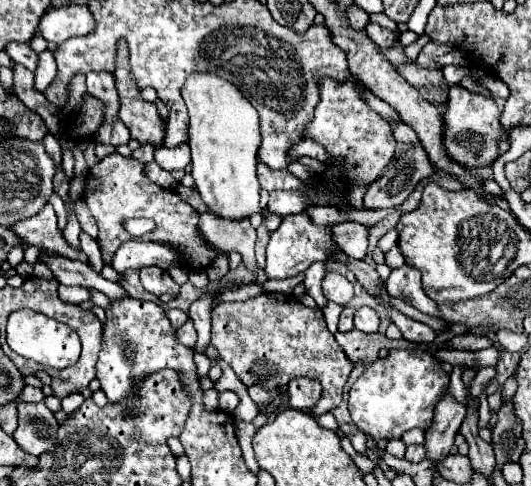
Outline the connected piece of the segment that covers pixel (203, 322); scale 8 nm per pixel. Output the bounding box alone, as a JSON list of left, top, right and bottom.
[191,293,217,353]

